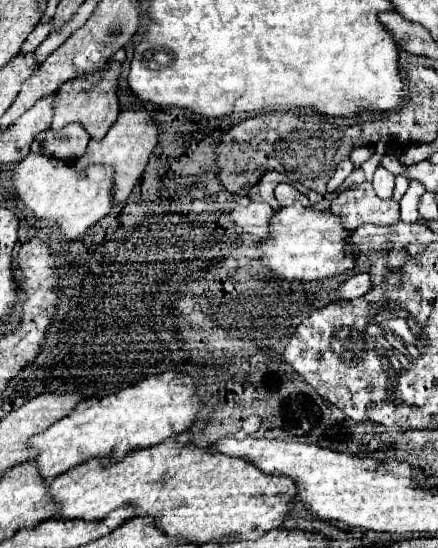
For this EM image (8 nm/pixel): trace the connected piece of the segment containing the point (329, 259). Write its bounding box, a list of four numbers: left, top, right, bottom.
[256,201,356,281]

